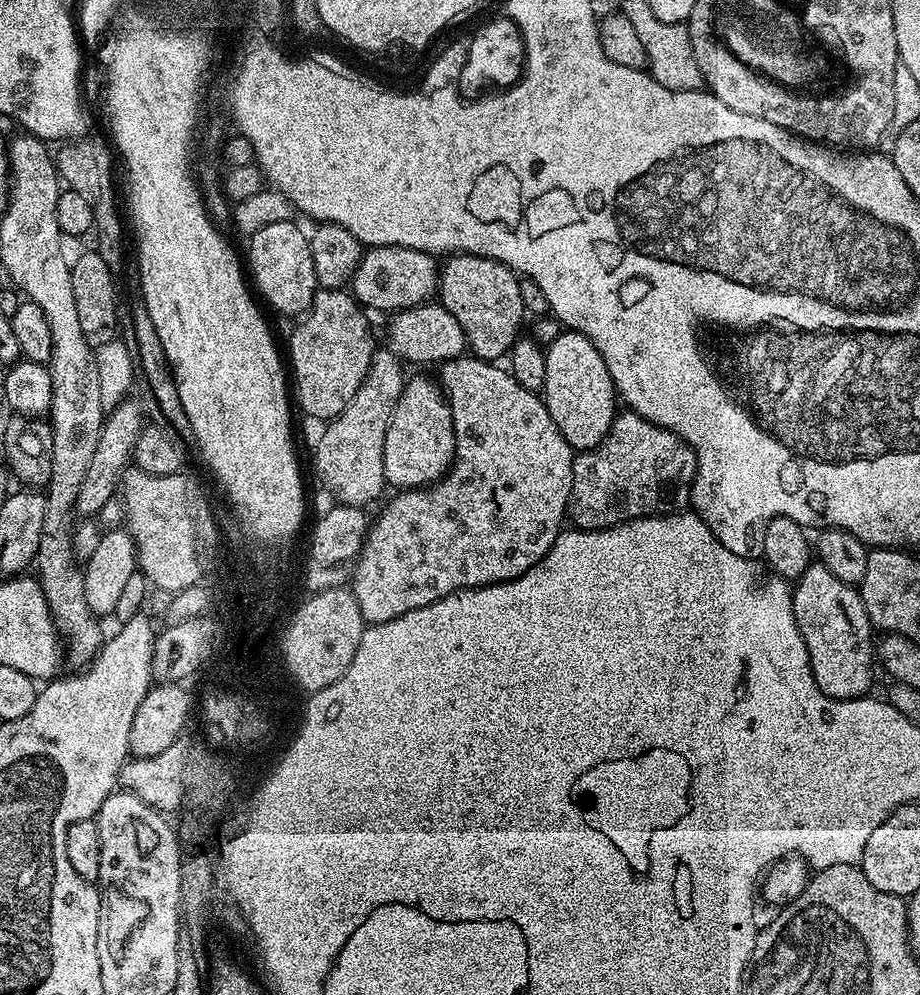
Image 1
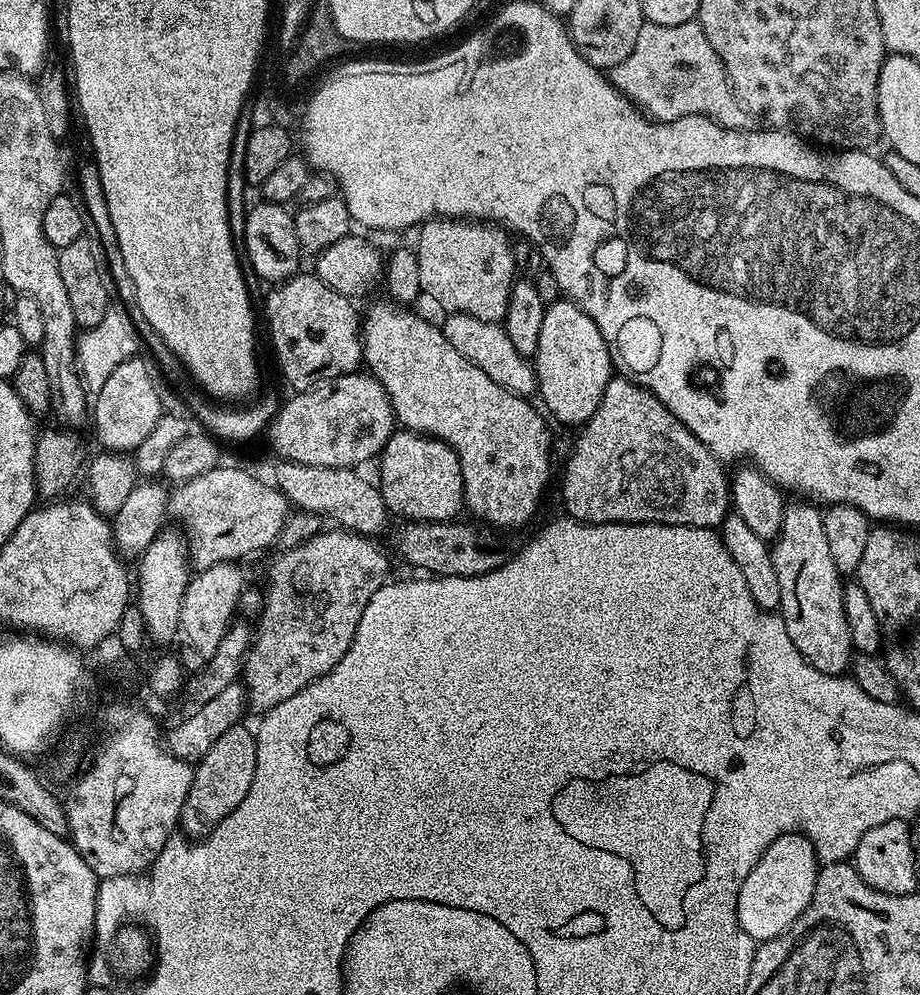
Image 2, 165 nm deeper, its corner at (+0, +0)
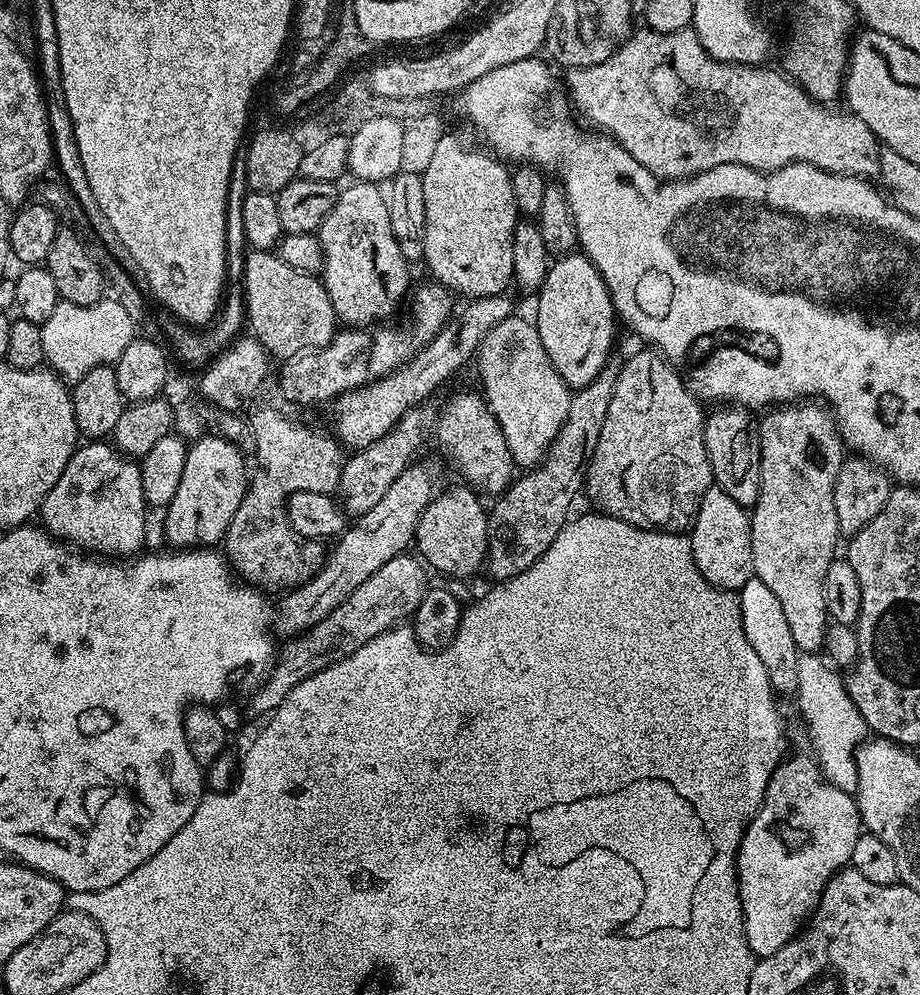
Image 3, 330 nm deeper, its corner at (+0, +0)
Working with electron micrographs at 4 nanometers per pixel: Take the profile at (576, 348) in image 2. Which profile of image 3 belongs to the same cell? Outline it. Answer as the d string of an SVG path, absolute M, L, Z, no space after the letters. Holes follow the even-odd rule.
M564 255L549 267L546 282L535 300L538 338L542 338L554 370L558 370L569 389L590 386L613 355L612 339L618 329L616 307L612 305L602 274L587 256Z

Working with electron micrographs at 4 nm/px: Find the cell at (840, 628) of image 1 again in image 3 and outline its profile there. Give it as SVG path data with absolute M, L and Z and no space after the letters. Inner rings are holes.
M789 402L773 407L759 417L758 427L760 430L760 493L756 507L751 509L750 519L752 522L752 553L754 554L754 566L752 571L755 579L766 582L774 594L774 600L782 602L782 610L786 613L786 623L790 626L790 634L794 634L796 648L804 654L816 654L825 647L825 636L830 625L828 607L824 597L824 579L830 570L832 561L837 559L836 540L841 539L838 530L838 514L834 514L834 482L840 473L840 467L846 459L846 445L840 438L840 430L836 427L836 417L823 403L820 402Z

